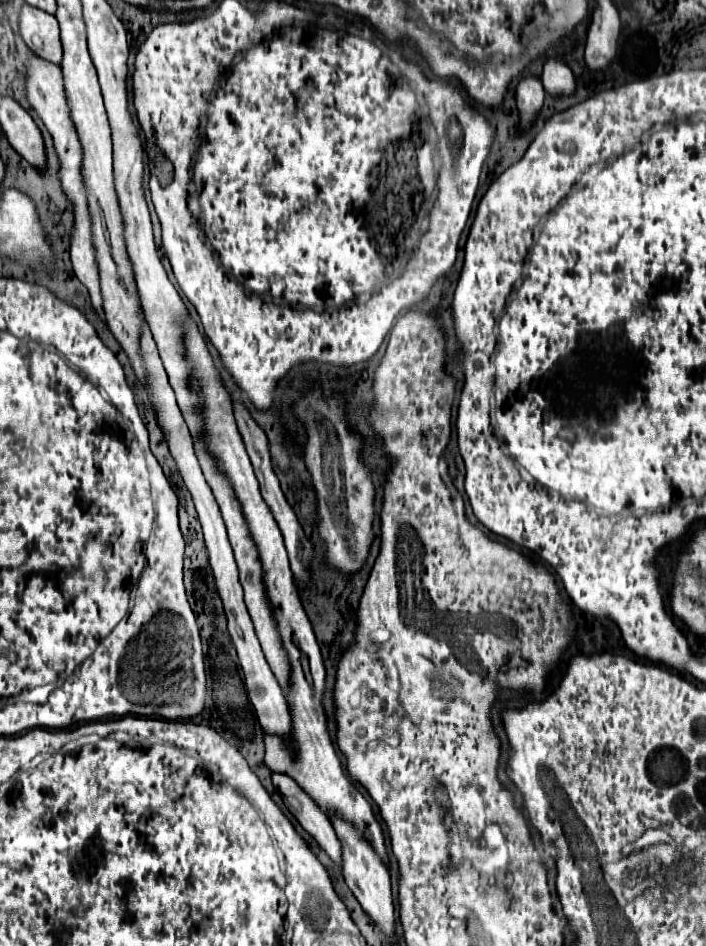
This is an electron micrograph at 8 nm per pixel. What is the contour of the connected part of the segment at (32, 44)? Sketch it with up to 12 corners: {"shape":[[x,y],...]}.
{"shape":[[21,9],[19,29],[35,55],[55,65],[63,47],[55,15]]}

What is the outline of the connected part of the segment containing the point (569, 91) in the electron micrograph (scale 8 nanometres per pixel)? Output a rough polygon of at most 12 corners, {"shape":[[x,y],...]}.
{"shape":[[547,59],[543,87],[553,97],[569,97],[577,89],[573,71]]}

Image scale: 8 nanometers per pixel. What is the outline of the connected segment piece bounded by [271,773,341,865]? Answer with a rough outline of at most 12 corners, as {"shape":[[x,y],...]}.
{"shape":[[283,773],[273,785],[301,827],[341,865],[341,843],[329,817]]}

